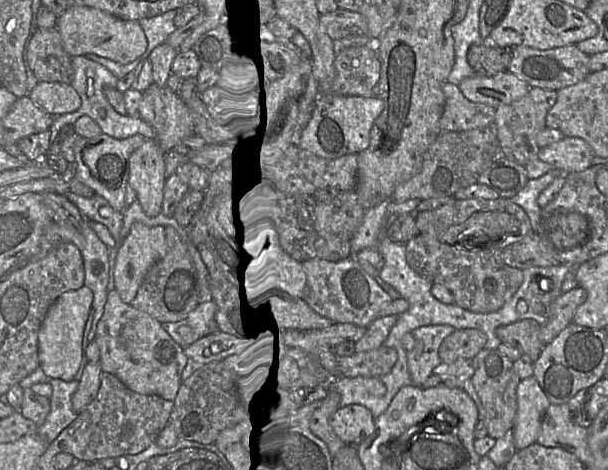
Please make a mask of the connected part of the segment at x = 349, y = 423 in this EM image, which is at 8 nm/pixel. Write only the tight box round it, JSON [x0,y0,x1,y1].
[328,404,376,445]

